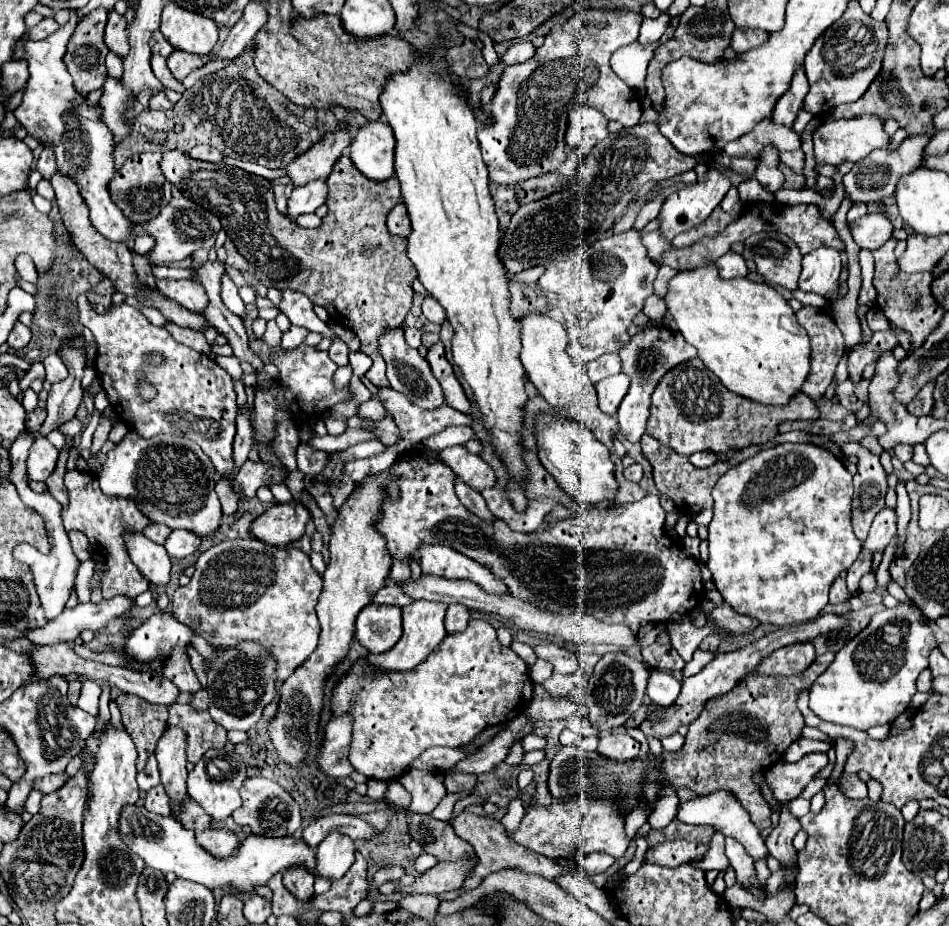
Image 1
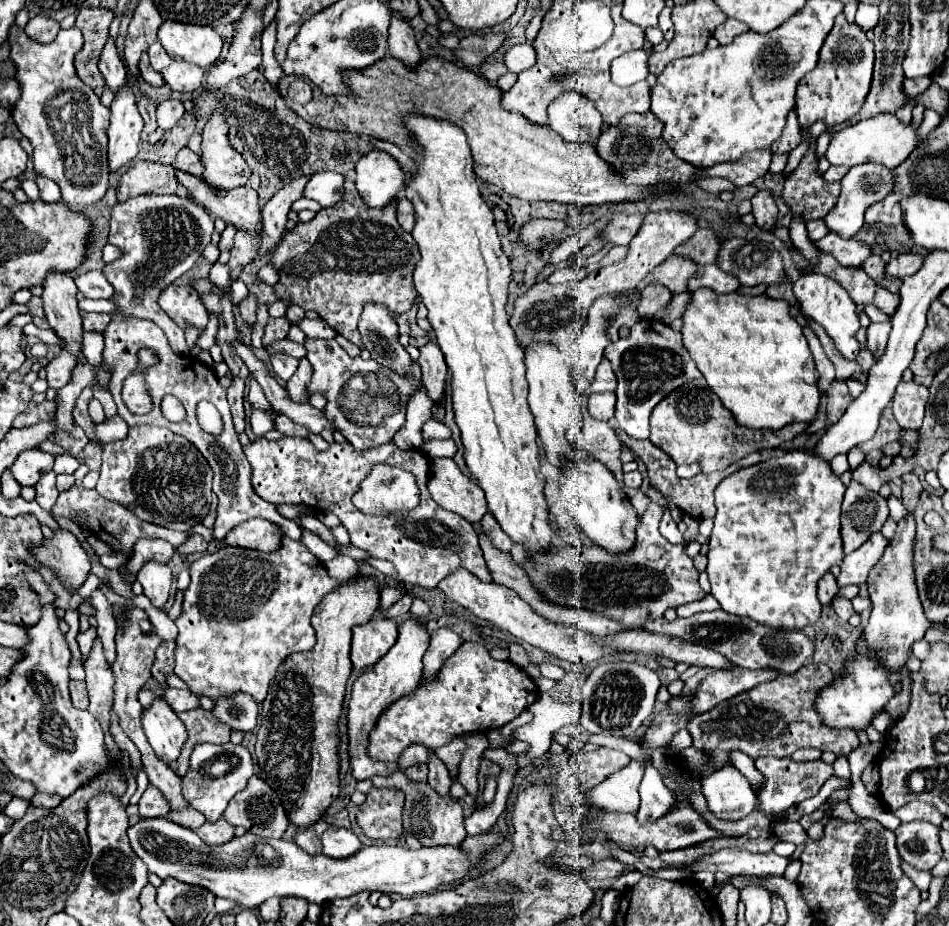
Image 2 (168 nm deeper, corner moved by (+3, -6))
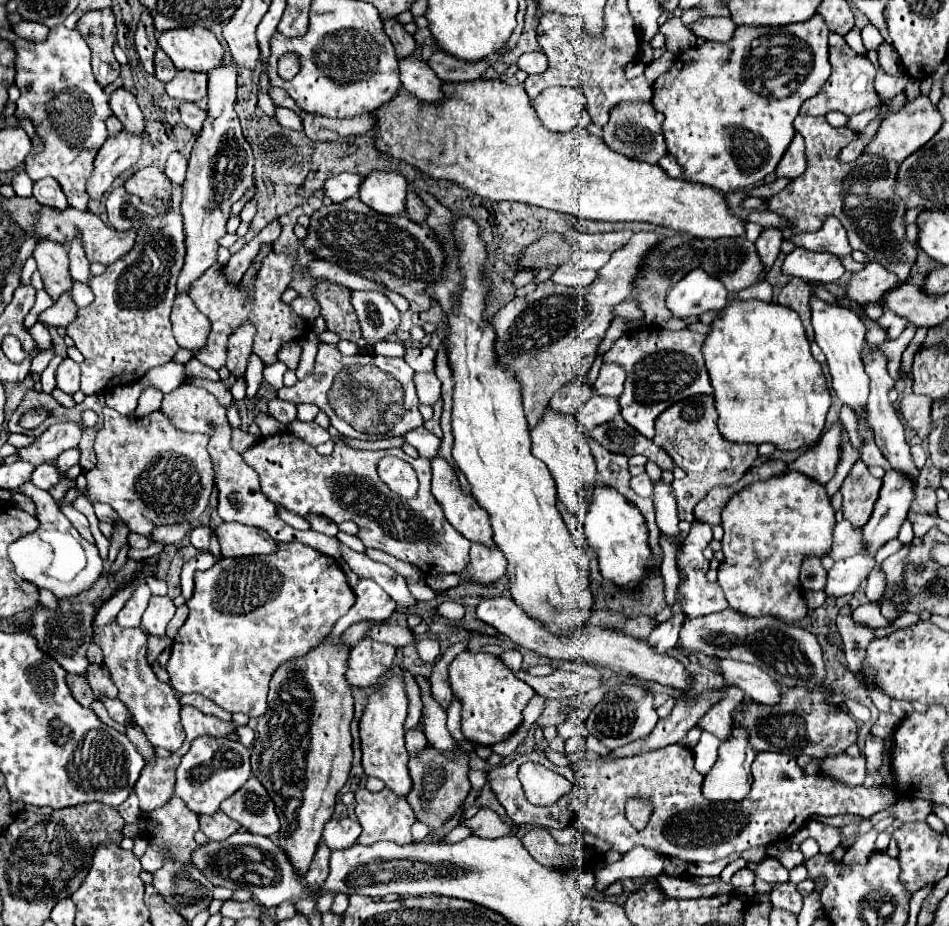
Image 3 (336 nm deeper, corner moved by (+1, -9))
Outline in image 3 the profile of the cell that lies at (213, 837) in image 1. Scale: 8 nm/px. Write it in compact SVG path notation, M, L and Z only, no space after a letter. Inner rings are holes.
M217 811L215 815L199 815L201 831L207 835L209 841L223 841L229 835L239 831L239 823L227 817L223 811Z

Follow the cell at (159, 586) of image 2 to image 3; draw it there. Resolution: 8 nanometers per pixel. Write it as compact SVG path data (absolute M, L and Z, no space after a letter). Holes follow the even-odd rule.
M151 597L151 603L141 619L141 627L147 635L163 637L165 627L173 619L173 615L175 615L175 605L169 597Z

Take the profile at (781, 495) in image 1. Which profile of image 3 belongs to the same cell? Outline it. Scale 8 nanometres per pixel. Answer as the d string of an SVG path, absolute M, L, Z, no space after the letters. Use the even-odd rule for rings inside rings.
M779 475L767 483L753 483L741 495L735 495L723 511L725 537L721 541L725 561L719 565L719 585L729 607L743 615L775 615L785 623L799 621L807 615L805 599L799 587L799 569L807 557L825 557L831 549L835 527L835 511L831 499L819 483L811 483L805 475Z

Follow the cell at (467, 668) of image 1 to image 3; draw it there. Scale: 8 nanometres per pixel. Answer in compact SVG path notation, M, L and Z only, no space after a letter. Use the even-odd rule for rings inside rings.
M459 653L449 665L449 683L453 695L459 697L463 705L461 713L461 733L467 741L475 745L491 747L513 735L523 723L523 709L535 691L517 679L511 669L507 669L499 657L489 653Z

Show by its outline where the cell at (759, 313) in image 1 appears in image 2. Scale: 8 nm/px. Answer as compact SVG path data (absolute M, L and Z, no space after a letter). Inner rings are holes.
M699 288L697 292L691 292L691 300L681 320L683 346L705 376L709 388L721 398L723 406L733 412L737 424L779 430L789 422L811 422L811 418L815 418L821 394L817 388L817 370L803 330L789 314L787 300L775 300L765 294L715 294L711 288Z

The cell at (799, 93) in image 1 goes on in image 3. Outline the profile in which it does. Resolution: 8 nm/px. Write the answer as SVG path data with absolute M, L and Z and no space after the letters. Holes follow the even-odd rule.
M795 135L789 149L785 151L783 159L779 161L779 167L775 169L775 175L777 177L783 177L783 179L797 179L799 175L803 175L807 169L807 157L805 157L805 143L803 143L803 137Z

